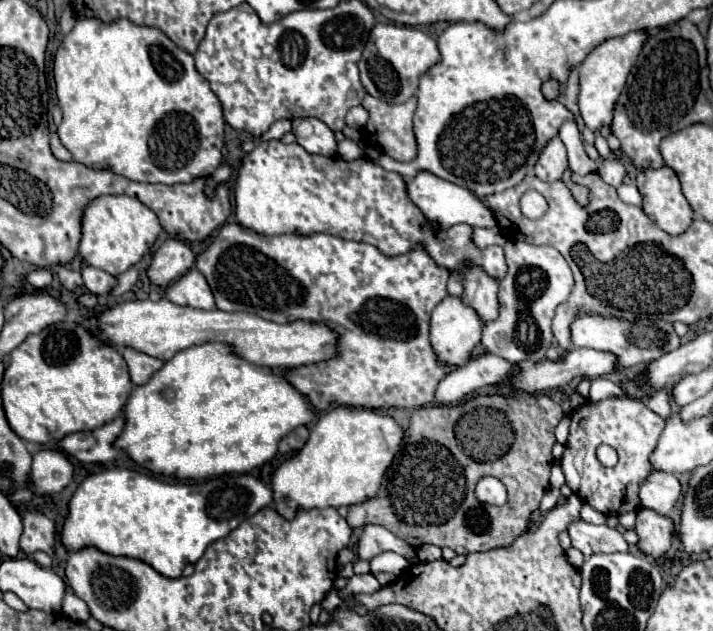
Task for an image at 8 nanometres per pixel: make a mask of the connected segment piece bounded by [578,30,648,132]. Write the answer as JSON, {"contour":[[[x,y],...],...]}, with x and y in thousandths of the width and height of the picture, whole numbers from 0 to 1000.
{"contour":[[[889,48],[878,57],[867,57],[867,60],[856,60],[847,70],[842,70],[839,76],[833,76],[822,95],[816,98],[816,120],[813,120],[813,181],[822,193],[822,200],[827,206],[842,206],[844,200],[856,200],[858,197],[858,177],[861,177],[861,165],[878,133],[878,120],[886,108],[886,101],[892,98],[900,73],[906,70],[909,54],[903,48]]]}

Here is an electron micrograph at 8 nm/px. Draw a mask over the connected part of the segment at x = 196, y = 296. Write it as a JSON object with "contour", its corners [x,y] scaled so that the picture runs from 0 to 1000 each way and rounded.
{"contour":[[[266,425],[258,437],[252,437],[252,444],[241,447],[233,456],[233,472],[250,485],[266,485],[266,488],[281,488],[281,491],[303,488],[297,463],[286,437],[281,437],[275,425]]]}

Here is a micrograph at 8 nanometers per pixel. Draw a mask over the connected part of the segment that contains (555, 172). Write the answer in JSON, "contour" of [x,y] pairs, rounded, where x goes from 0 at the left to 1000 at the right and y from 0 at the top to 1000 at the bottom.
{"contour":[[[777,216],[752,257],[752,279],[763,288],[780,288],[797,266],[797,247],[788,222]]]}

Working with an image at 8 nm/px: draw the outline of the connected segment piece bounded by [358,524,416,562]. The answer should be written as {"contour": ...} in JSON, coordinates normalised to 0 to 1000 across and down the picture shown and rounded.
{"contour":[[[527,830],[513,834],[502,859],[502,887],[522,887],[536,875],[555,875],[567,881],[572,891],[583,884],[583,872],[569,856],[553,849],[536,834],[527,834]]]}

